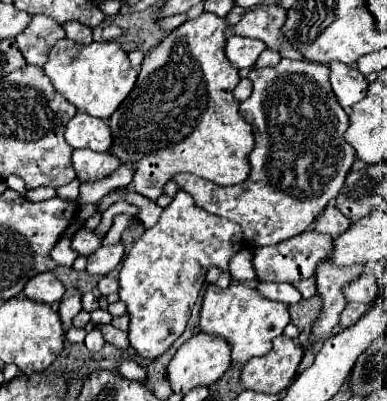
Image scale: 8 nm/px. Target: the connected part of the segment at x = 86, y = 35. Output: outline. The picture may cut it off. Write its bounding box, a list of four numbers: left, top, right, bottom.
[63,20,93,44]

